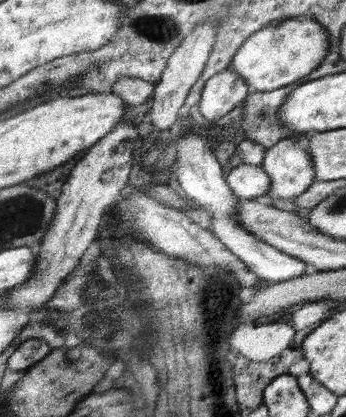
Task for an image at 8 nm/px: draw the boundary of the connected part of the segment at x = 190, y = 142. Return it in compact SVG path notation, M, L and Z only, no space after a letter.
M189 133L182 136L178 141L181 147L177 148L177 161L173 165L172 177L177 177L190 200L201 205L205 211L212 215L209 228L226 246L226 249L236 255L250 269L250 272L258 275L258 278L264 283L280 283L306 275L306 267L308 266L306 262L268 245L253 233L245 230L235 220L241 198L233 192L233 189L230 189L222 172L222 166L216 160L215 154L208 148L206 138Z

